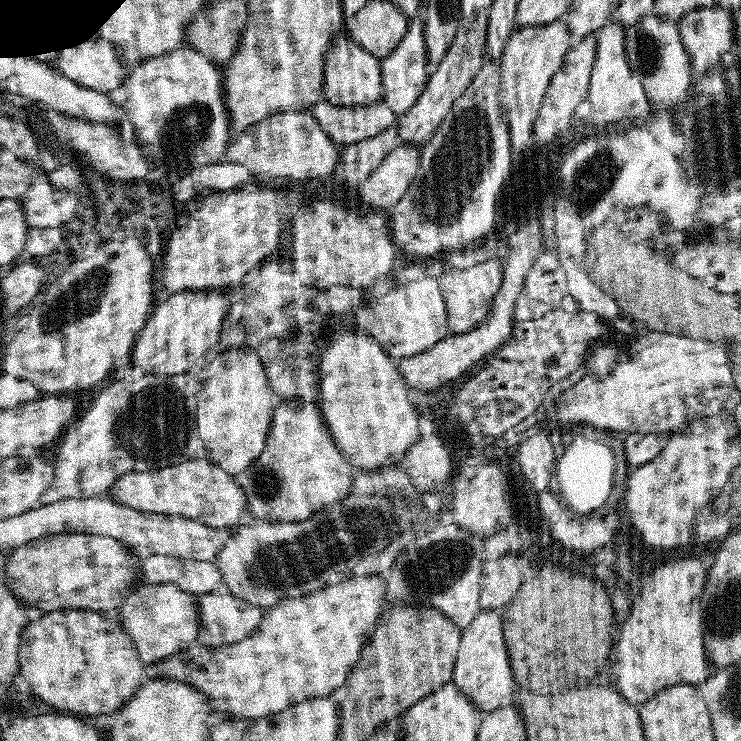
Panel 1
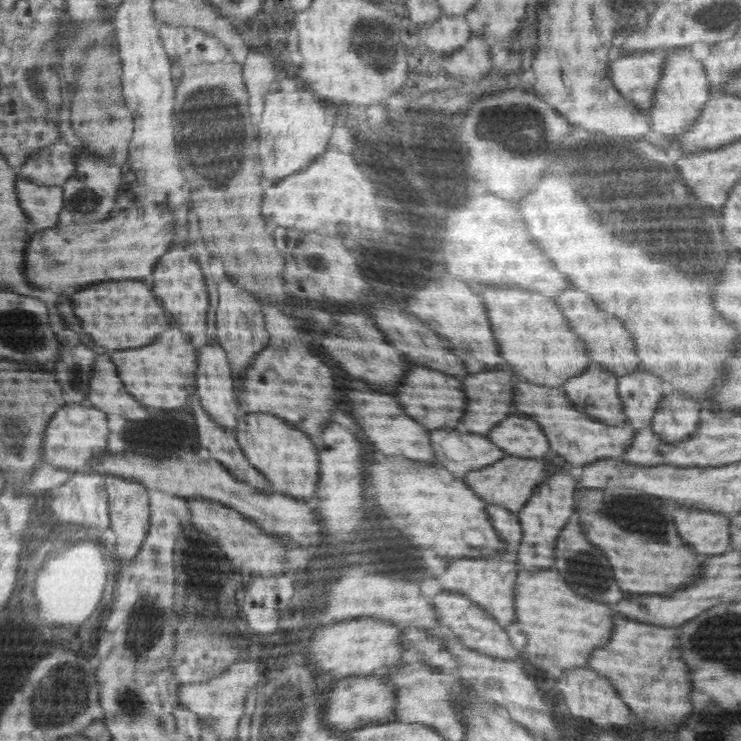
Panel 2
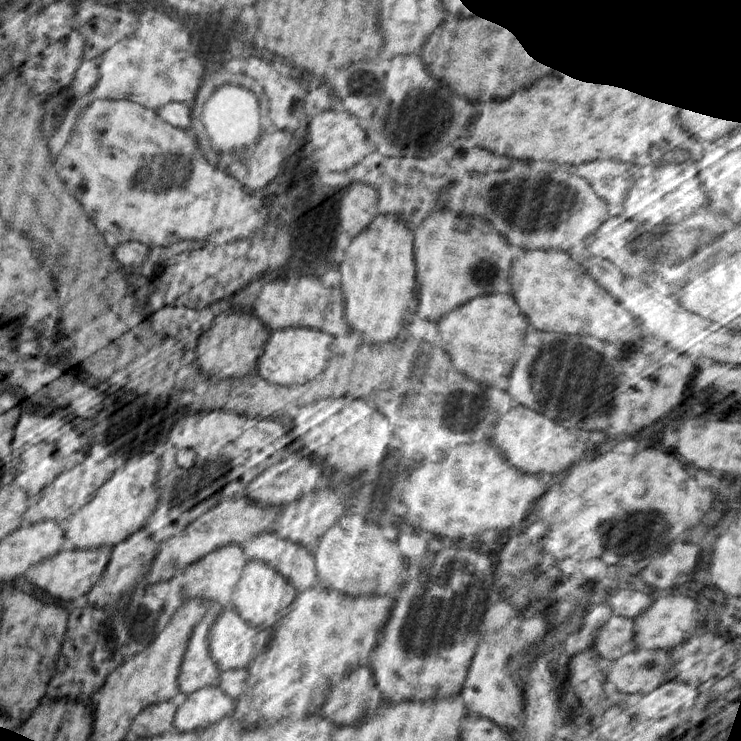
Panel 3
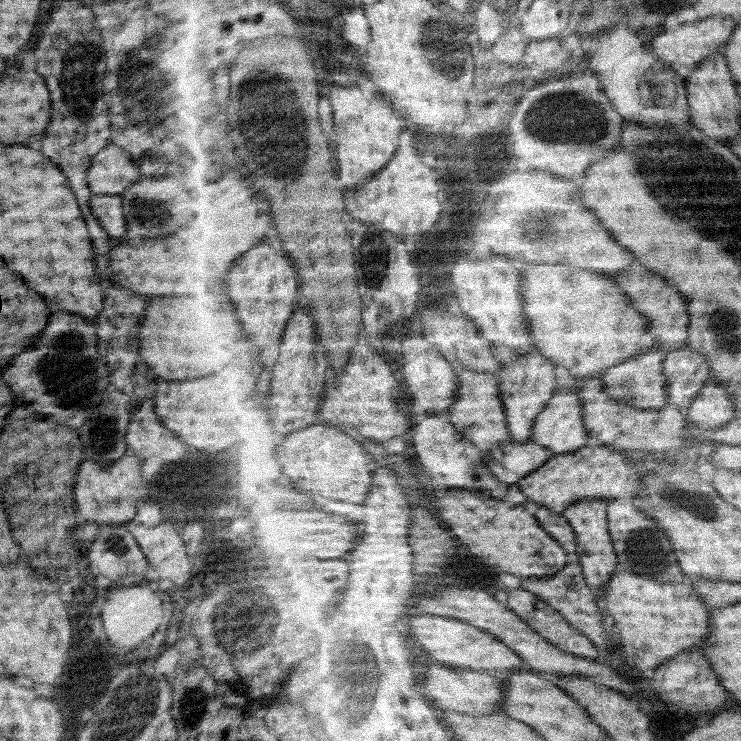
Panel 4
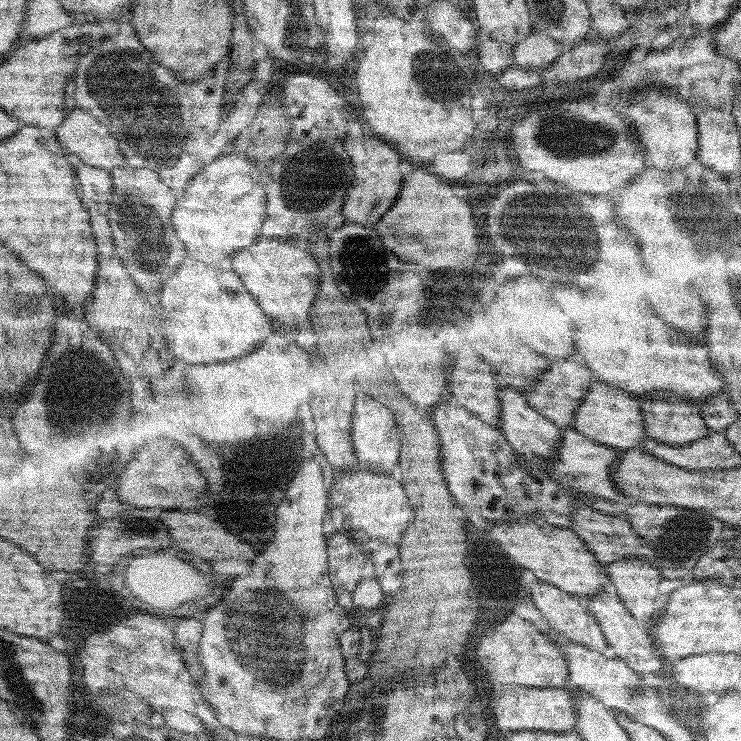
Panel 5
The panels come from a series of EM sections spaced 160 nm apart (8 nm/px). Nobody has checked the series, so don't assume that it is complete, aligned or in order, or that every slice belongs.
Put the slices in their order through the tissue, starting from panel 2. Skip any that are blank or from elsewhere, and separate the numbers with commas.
2, 4, 5, 3, 1

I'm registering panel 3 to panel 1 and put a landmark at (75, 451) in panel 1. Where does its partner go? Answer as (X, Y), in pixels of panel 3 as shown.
(658, 393)

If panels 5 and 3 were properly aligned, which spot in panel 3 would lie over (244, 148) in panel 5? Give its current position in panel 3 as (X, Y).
(620, 321)

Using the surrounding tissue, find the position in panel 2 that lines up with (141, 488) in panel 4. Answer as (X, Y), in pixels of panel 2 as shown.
(121, 438)

